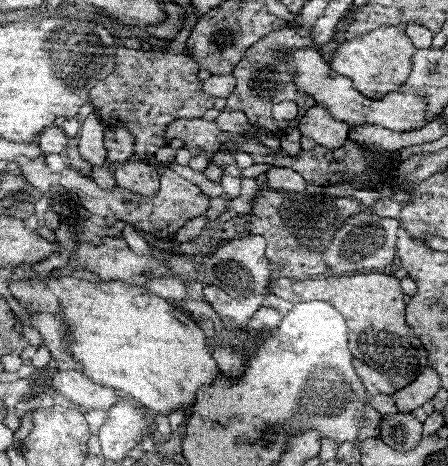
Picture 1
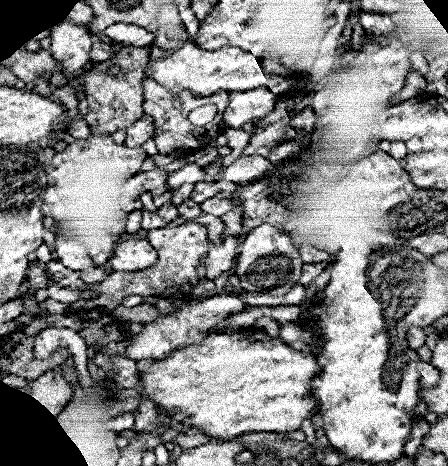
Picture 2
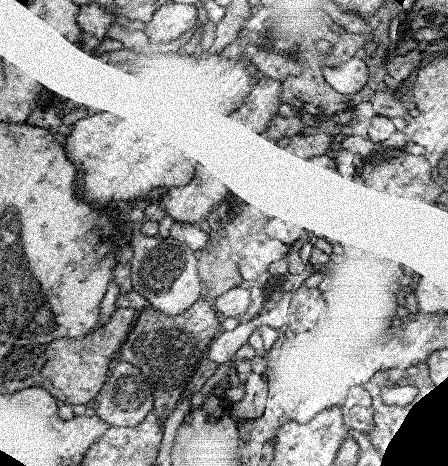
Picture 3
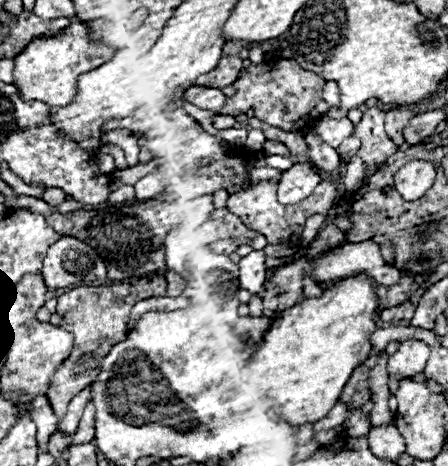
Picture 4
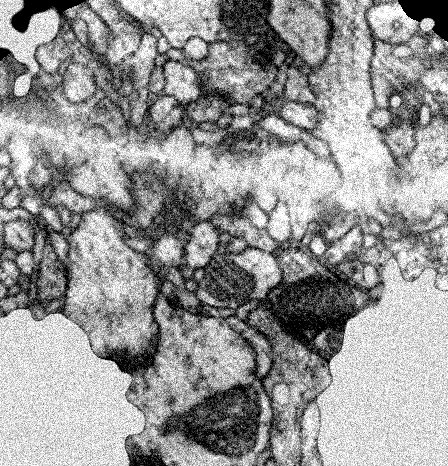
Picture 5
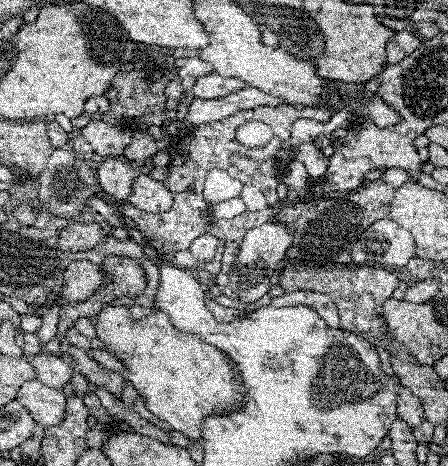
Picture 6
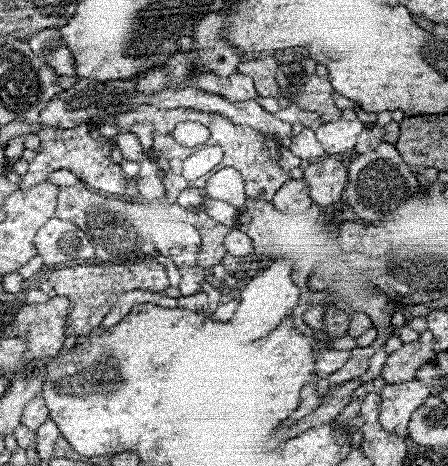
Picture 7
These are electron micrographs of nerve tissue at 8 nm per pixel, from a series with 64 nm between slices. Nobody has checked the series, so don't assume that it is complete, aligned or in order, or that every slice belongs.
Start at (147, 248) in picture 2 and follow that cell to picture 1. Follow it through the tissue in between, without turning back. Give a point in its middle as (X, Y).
(140, 178)

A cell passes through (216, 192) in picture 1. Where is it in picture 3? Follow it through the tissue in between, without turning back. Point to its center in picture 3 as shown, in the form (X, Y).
(227, 275)

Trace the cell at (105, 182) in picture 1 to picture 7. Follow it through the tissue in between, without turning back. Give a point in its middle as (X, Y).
(372, 136)

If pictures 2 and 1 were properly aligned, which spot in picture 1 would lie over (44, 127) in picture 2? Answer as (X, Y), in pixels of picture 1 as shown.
(146, 25)

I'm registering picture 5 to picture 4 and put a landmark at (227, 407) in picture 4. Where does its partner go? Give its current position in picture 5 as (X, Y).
(139, 391)

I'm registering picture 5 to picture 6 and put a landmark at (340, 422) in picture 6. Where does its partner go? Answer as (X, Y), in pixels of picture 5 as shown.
(201, 454)

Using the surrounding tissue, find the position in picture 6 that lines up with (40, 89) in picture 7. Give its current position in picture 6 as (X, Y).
(407, 89)

